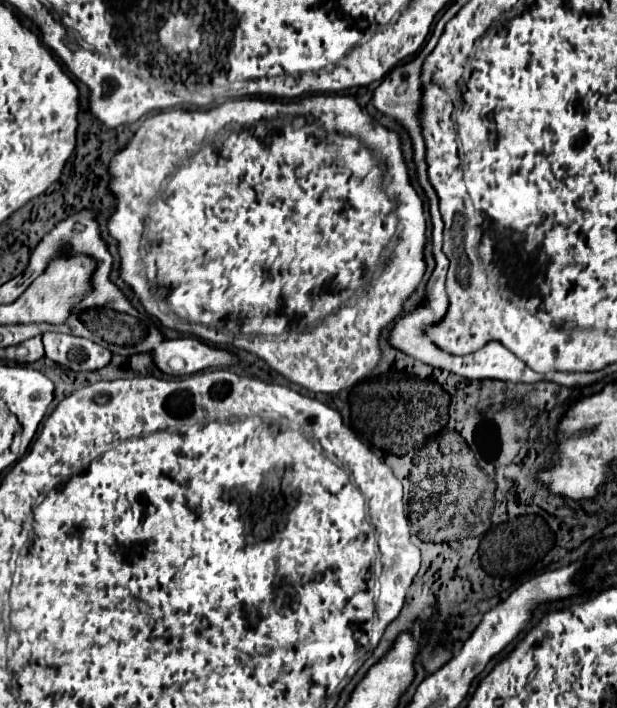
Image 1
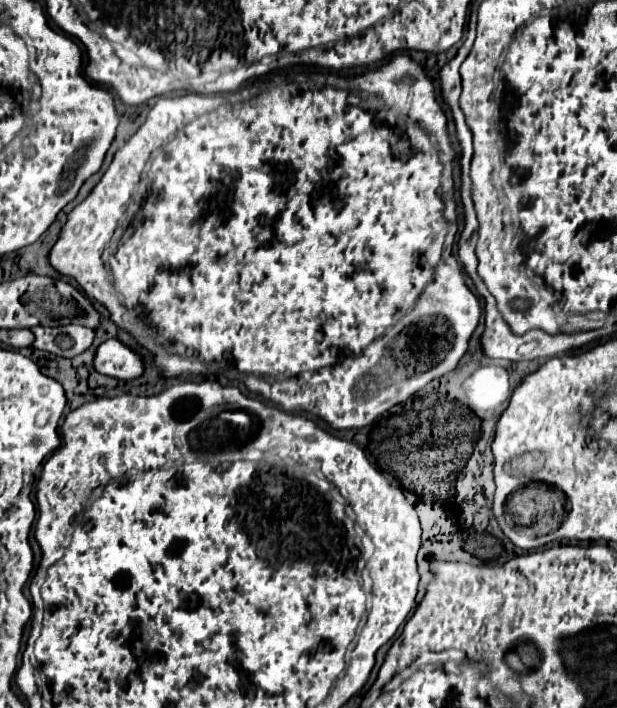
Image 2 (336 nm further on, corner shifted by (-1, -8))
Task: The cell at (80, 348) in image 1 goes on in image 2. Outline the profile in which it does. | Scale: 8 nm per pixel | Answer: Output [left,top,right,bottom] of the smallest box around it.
[32,324,94,358]

